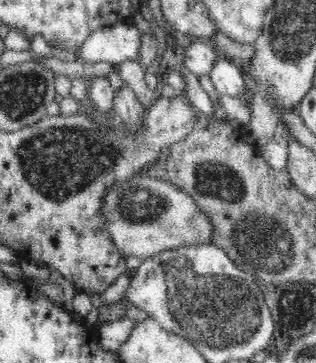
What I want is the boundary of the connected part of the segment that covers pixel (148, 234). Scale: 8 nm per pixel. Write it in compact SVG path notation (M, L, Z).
M136 174L123 182L108 189L107 196L103 198L102 211L103 217L106 217L107 234L122 256L132 255L144 260L164 249L209 243L213 232L210 218L168 178L157 179L146 174Z

